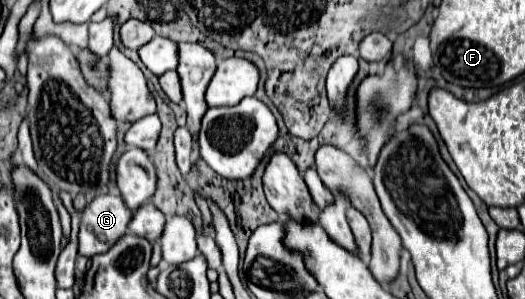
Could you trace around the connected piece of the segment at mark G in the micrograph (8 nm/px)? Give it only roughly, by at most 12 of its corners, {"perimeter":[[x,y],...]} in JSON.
{"perimeter":[[95,196],[83,210],[79,254],[107,252],[127,234],[121,196]]}

